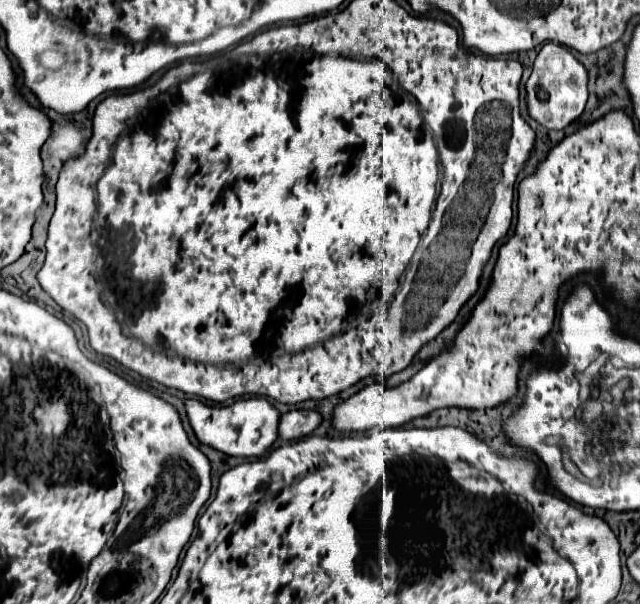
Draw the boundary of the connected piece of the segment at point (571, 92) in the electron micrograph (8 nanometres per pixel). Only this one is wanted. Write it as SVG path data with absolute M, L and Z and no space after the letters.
M547 43L543 45L533 63L533 73L525 89L527 89L529 117L547 129L565 129L571 121L575 121L583 113L587 101L587 71L571 55L569 49L559 47L555 43Z

